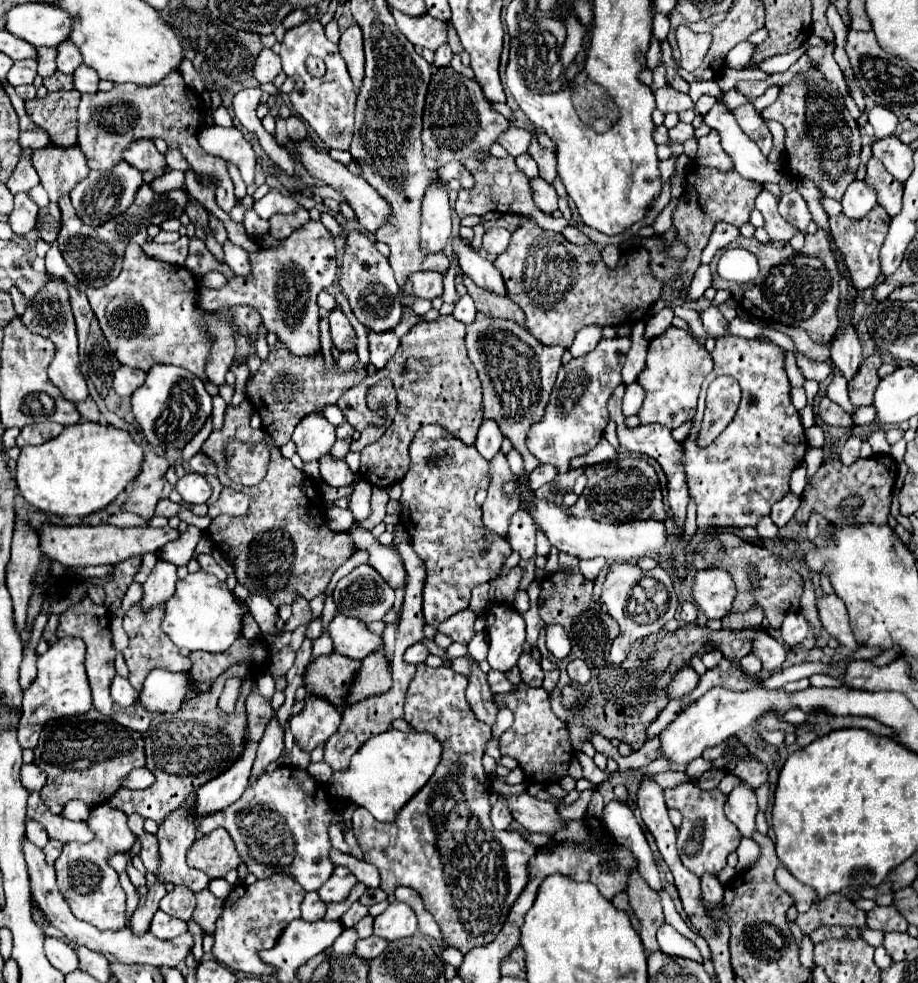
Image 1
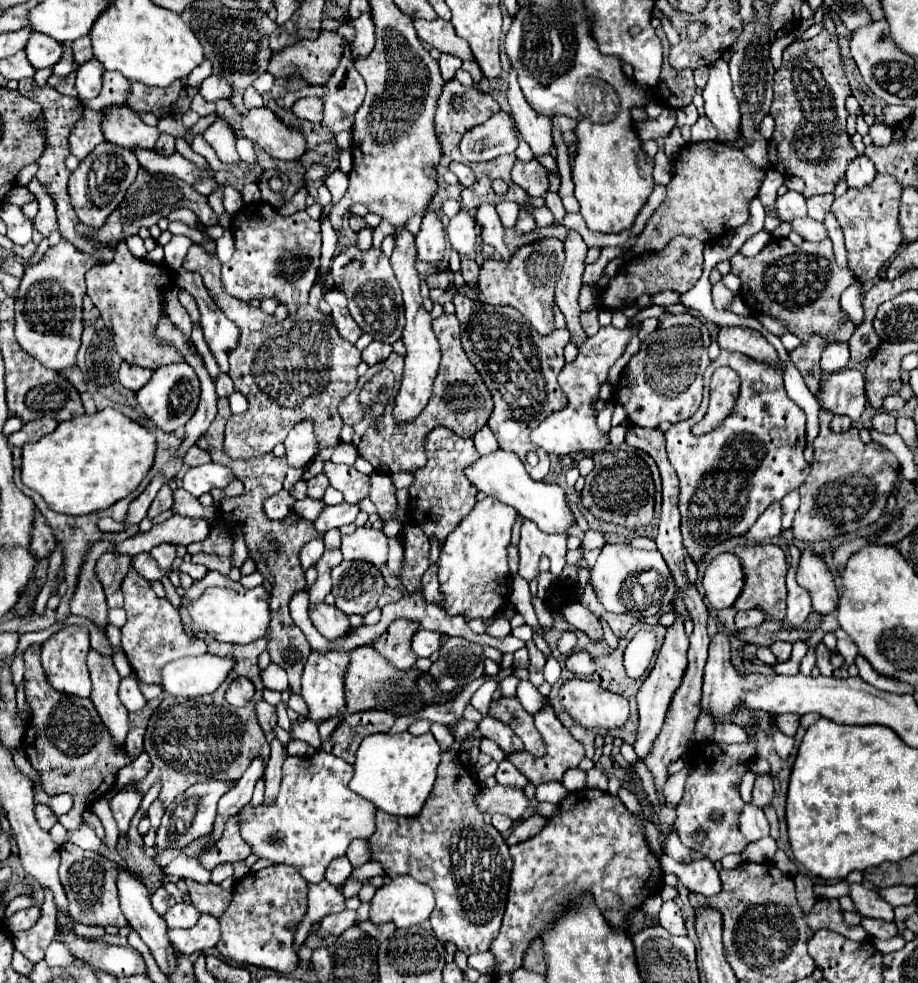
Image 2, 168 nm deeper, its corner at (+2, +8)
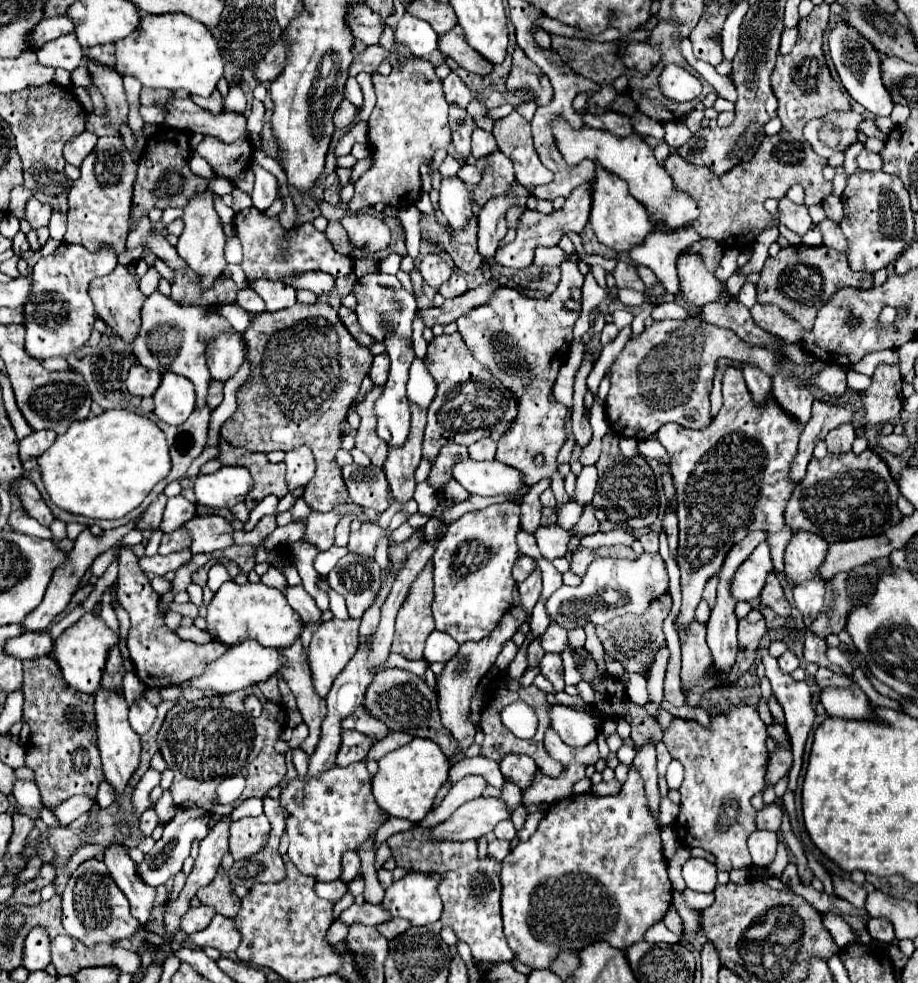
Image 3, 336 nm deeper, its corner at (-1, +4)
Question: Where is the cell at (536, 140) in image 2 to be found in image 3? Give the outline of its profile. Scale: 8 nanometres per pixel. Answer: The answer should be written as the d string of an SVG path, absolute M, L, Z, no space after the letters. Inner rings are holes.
M517 47L513 53L513 67L507 77L509 89L519 89L529 85L533 93L537 93L537 105L547 105L553 97L553 87L549 83L549 77Z

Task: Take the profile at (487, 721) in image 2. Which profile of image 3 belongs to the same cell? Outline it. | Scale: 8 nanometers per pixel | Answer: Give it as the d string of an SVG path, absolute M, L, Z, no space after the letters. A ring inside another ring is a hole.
M509 755L501 761L501 773L507 781L519 785L521 791L525 791L531 785L535 773L537 773L537 765L531 757Z

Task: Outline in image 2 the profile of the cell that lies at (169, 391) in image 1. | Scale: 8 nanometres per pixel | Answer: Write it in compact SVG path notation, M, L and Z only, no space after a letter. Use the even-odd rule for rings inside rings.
M170 363L162 365L154 371L152 379L136 391L138 405L146 413L146 417L164 433L174 433L176 429L182 429L190 417L194 415L200 399L200 381L194 373L194 369L188 363Z

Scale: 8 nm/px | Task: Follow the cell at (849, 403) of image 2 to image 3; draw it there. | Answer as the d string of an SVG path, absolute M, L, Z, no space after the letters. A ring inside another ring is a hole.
M821 401L813 403L811 421L809 421L809 425L805 425L805 429L801 433L797 455L795 455L791 471L789 471L789 479L793 483L799 483L805 477L805 469L807 469L807 463L811 461L815 443L825 439L825 435L831 429L835 429L837 425L843 425L851 419L853 419L853 407L851 405L837 407L837 405L827 405Z

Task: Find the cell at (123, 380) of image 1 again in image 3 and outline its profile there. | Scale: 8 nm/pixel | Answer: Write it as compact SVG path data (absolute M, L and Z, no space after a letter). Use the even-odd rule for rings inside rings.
M133 365L129 369L129 377L127 377L127 389L131 395L139 395L139 397L151 397L157 387L161 383L161 373L157 371L149 371L141 365Z

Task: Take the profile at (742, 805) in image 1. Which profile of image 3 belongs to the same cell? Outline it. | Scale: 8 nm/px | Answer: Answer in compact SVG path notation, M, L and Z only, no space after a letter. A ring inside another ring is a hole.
M755 831L749 837L749 853L753 857L753 865L767 867L775 859L777 851L777 835L771 831Z

